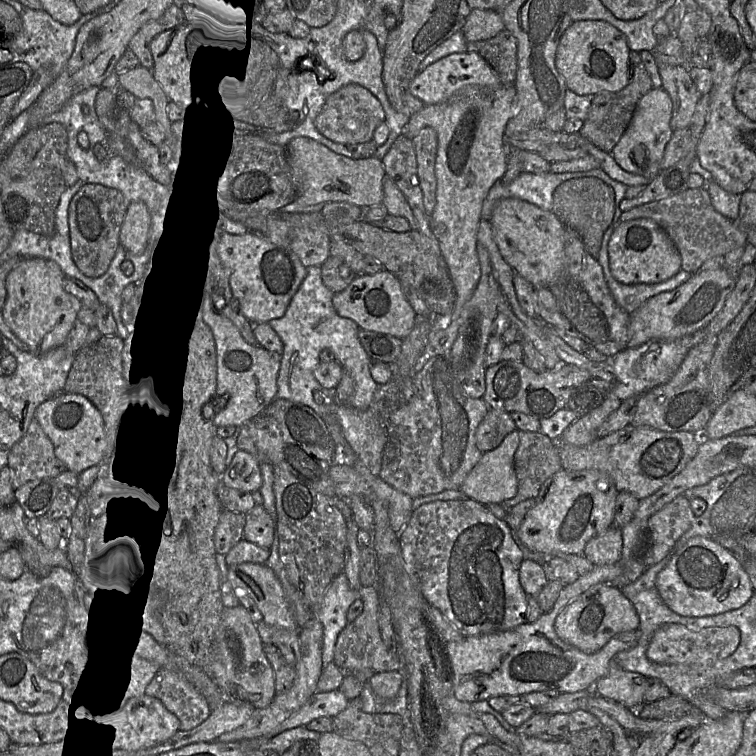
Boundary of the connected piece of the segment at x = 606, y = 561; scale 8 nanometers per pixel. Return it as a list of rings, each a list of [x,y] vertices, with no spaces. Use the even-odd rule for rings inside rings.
[[[611,526],[587,542],[583,555],[594,565],[610,565],[620,560],[622,549],[622,529]]]

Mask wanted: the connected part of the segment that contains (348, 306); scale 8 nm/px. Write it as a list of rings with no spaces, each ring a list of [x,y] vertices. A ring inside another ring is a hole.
[[[386,269],[373,275],[359,275],[343,291],[333,295],[337,314],[354,321],[360,329],[407,337],[416,324],[416,313],[404,296],[401,281]]]

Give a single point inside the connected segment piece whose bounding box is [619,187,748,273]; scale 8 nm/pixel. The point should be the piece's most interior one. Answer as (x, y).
(699, 232)

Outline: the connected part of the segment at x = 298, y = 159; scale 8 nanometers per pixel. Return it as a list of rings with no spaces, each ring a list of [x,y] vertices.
[[[305,136],[292,139],[286,146],[287,157],[298,190],[295,199],[300,205],[326,202],[348,202],[368,208],[383,202],[383,182],[386,172],[382,159],[372,156],[363,159],[337,154],[325,145]]]

